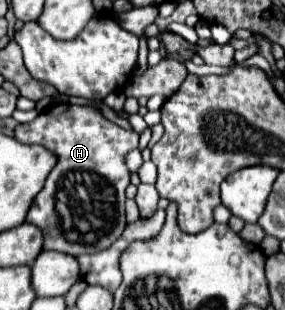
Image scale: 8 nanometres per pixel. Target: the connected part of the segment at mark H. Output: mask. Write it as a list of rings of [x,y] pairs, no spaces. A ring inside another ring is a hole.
[[[56,102],[46,112],[28,124],[18,124],[16,140],[24,144],[42,144],[44,148],[58,154],[58,166],[48,174],[46,186],[36,196],[26,216],[26,222],[38,226],[44,234],[44,250],[58,250],[72,256],[92,254],[106,250],[114,240],[120,238],[122,230],[126,228],[124,216],[124,190],[130,184],[130,170],[126,168],[126,154],[138,148],[138,134],[134,130],[124,130],[104,118],[98,110],[90,106],[76,106],[68,102]]]

